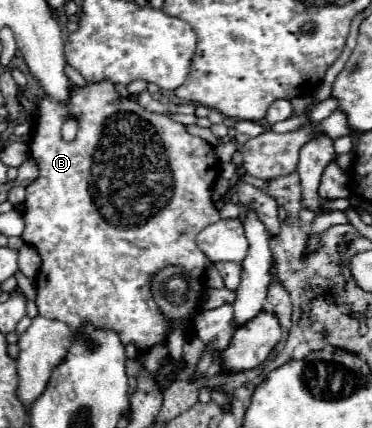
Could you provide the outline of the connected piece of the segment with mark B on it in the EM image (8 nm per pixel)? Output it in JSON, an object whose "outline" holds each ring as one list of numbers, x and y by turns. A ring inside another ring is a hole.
{"outline":[[103,79,103,81,97,81,97,83,87,83,85,87,73,85,71,93,69,93,69,99,65,103,55,101,49,95,35,97,35,103,37,103,37,117,35,117,35,129,31,133,29,149,31,149,31,157,39,165,39,177,27,187,27,197,25,197,25,203,23,203,25,231,23,231,21,237,23,237,23,241,27,245,33,245,37,249,37,253,41,255,41,261,43,261,41,263,41,273,45,277,35,279,35,283,37,283,37,299,35,299,35,303,39,307,39,315,43,315,47,319,59,319,59,321,67,323,73,333,79,331,81,323,91,323,91,325,95,325,99,329,113,329,113,331,119,333,119,337,121,337,121,341,125,345,135,343,137,351,143,353,149,347,165,341,167,333,169,333,169,323,167,323,167,319,163,317,163,313,159,311,159,307,153,301,151,275,161,271,167,265,181,265,181,267,185,267,189,277,203,279,203,273,205,273,205,269,209,265,209,259,195,245,195,235,203,227,207,227,207,225,211,225,211,223,215,223,219,219,219,211,215,209,213,197,211,197,211,187,213,187,213,183,217,179,217,173,219,173,219,169,217,169,219,159,217,159,213,147,207,141,203,141,201,137,191,135,185,125,173,121,169,115,145,111,139,103,129,101,127,97,121,97,117,93,115,85,109,79],[71,117,77,119,79,131,77,131,77,137,73,141,63,141,61,125]]}

